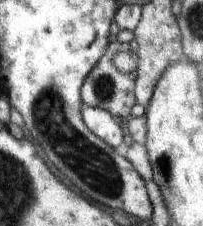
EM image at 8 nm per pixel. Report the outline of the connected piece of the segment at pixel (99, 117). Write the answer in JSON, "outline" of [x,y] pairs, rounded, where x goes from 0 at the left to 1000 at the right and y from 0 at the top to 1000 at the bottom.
{"outline":[[[409,473],[404,513],[414,549],[483,611],[498,611],[557,659],[581,655],[601,628],[606,593],[591,549],[537,496],[502,478]]]}

